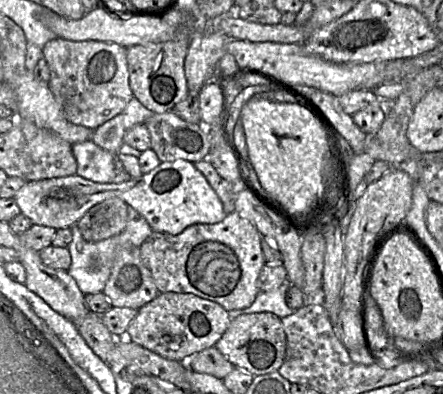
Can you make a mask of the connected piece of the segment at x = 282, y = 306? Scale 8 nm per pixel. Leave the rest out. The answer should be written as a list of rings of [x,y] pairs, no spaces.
[[[287,279],[273,291],[259,292],[249,307],[229,311],[229,317],[233,320],[243,314],[271,312],[282,319],[293,314],[296,310],[290,308],[285,301],[286,292],[290,285],[291,283]]]

